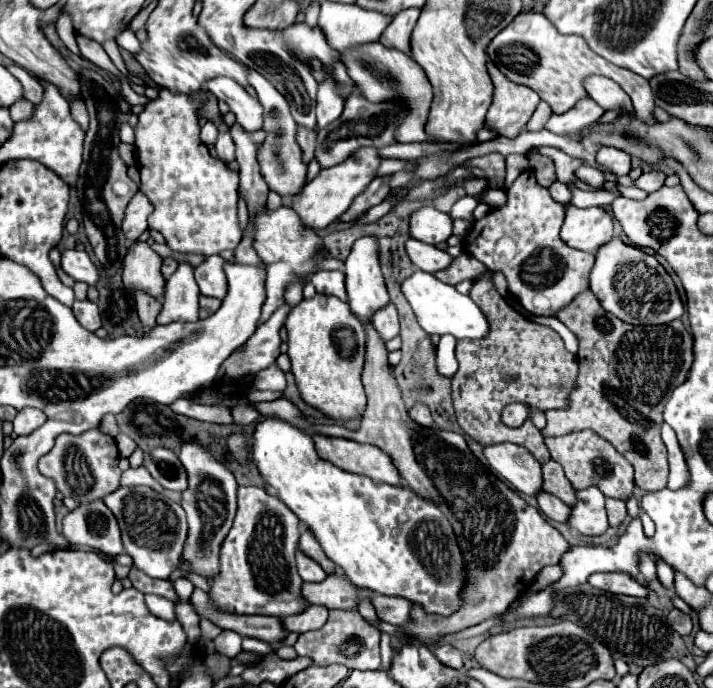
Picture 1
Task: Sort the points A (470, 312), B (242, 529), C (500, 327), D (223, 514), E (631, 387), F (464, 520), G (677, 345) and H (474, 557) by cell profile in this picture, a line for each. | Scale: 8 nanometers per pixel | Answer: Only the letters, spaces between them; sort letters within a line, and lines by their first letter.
A
B
C
D
E G
F H

